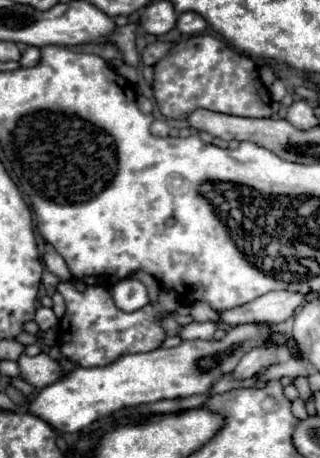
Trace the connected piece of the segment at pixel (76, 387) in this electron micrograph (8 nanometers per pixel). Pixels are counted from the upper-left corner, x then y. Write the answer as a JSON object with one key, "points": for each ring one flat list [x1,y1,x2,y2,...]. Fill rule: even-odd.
{"points":[[238,324,228,328,220,340,184,340,176,348,156,348,144,354,126,354,104,368,74,368,56,384,46,386,30,404,30,410,56,430,74,434,88,430,94,420,100,420,122,408,204,394,224,374,230,374,244,354,248,354,252,348,266,346,272,332,274,328,266,324],[202,360,208,360,210,366,200,366]]}

